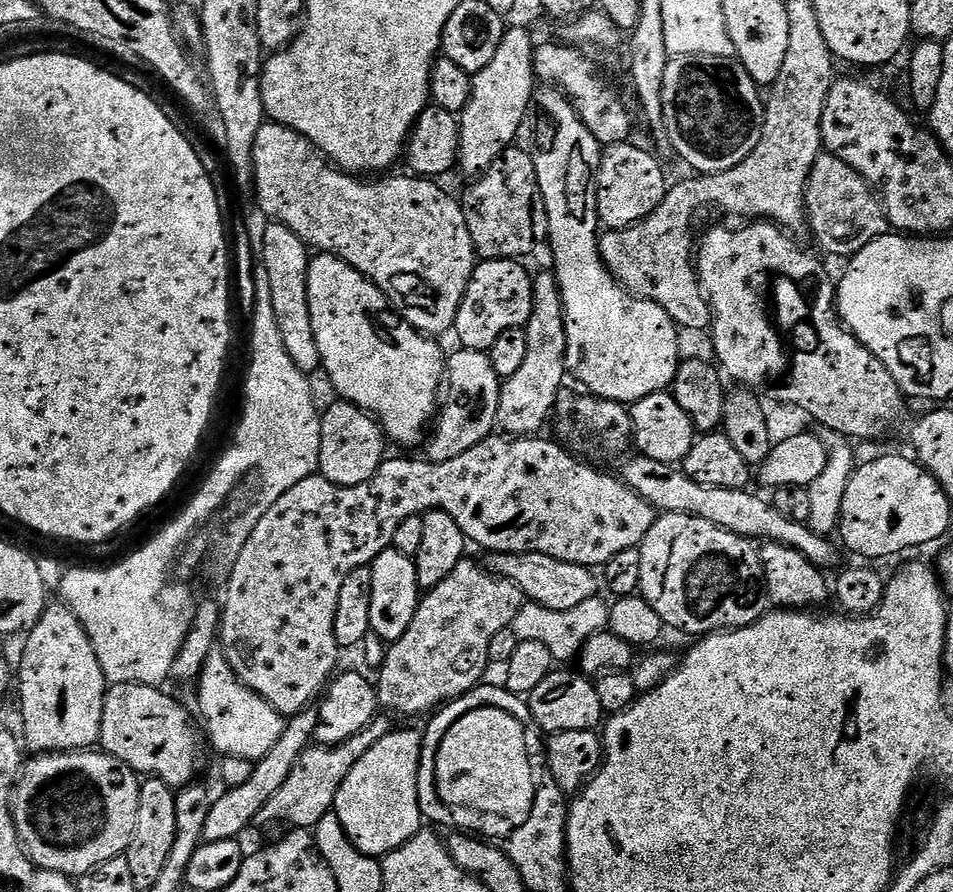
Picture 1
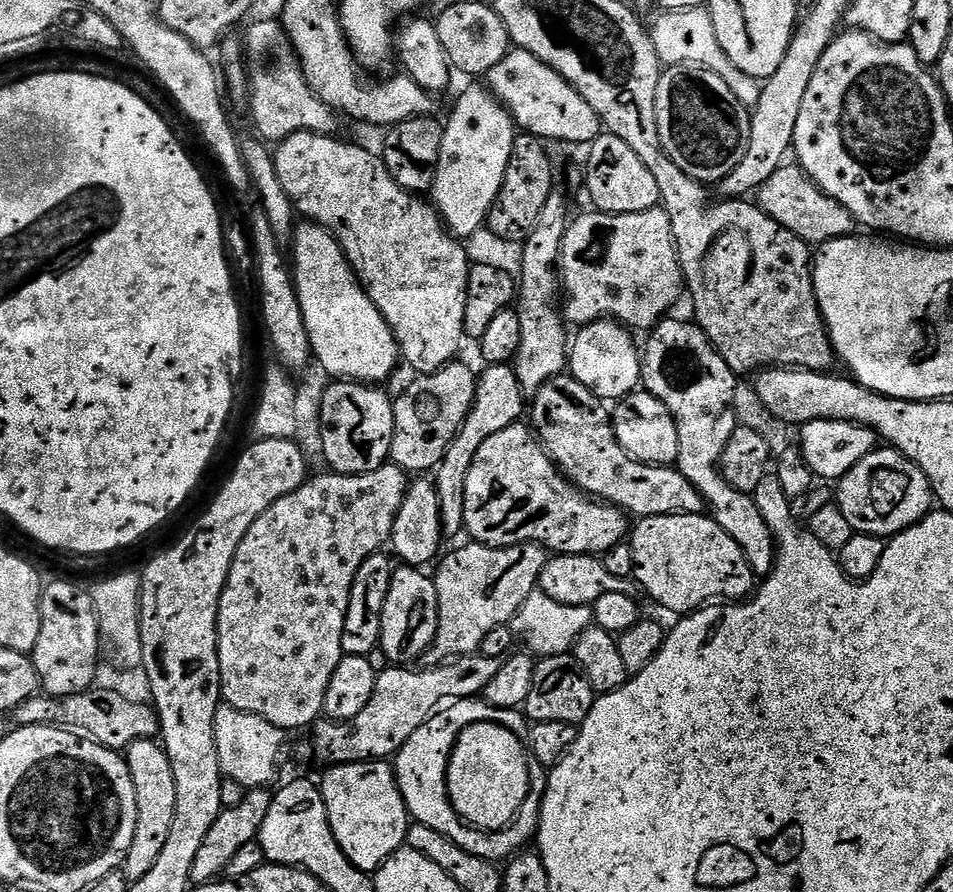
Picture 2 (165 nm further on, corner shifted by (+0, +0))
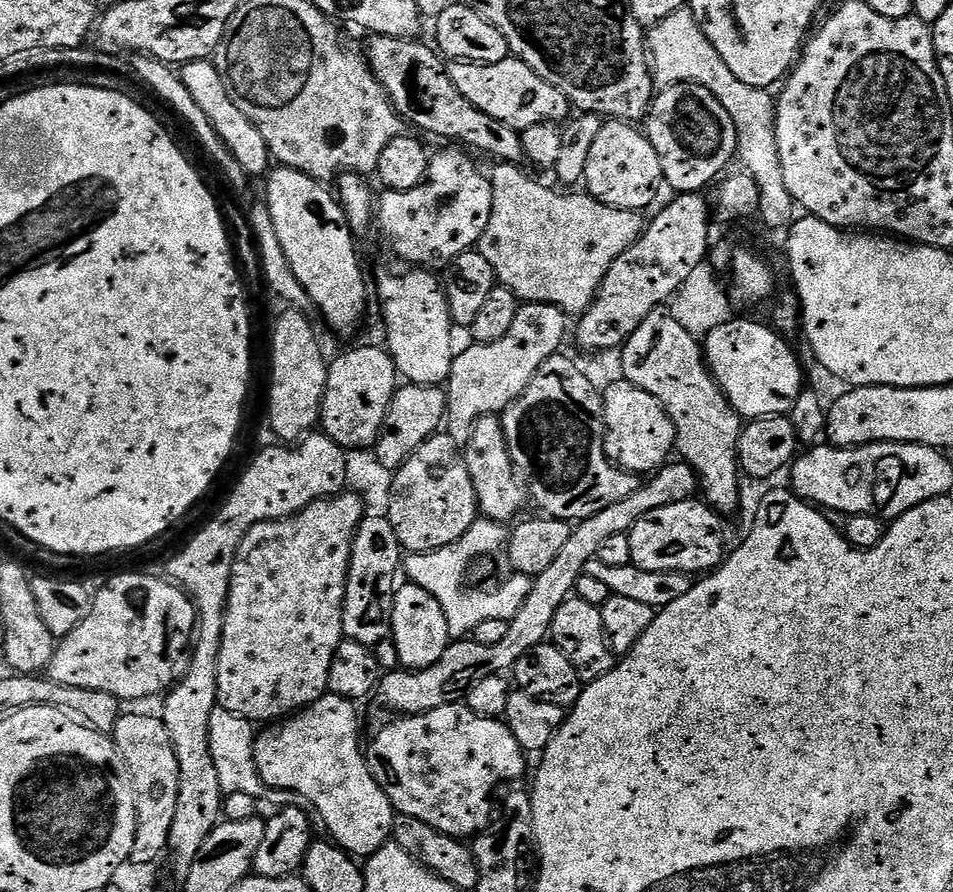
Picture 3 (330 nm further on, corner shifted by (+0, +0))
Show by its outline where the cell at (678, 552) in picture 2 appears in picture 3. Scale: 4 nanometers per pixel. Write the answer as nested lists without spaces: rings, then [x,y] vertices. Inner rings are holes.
[[[696,498],[662,506],[662,510],[650,510],[646,518],[638,518],[628,533],[632,563],[642,570],[655,572],[711,573],[726,556],[724,524],[719,519],[723,520],[716,509]]]

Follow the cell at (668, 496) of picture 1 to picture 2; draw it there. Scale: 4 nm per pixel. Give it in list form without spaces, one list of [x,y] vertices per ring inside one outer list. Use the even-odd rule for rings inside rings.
[[[561,374],[555,376],[550,382],[546,382],[546,386],[542,386],[542,390],[536,392],[534,399],[530,404],[530,416],[532,412],[532,420],[530,419],[531,427],[534,429],[543,449],[552,457],[552,461],[555,462],[556,467],[576,485],[582,492],[587,492],[589,496],[603,500],[609,504],[614,504],[618,508],[624,509],[625,513],[631,514],[636,518],[643,518],[645,516],[669,516],[675,512],[699,512],[705,511],[706,505],[704,502],[704,496],[701,492],[696,490],[690,482],[686,482],[686,478],[680,473],[679,468],[675,466],[669,466],[666,464],[643,464],[638,462],[630,454],[626,454],[626,450],[622,450],[622,446],[618,442],[618,438],[614,434],[612,429],[612,418],[607,408],[605,401],[601,400],[599,396],[595,396],[591,390],[586,386],[582,386],[582,382],[578,382],[571,374]]]

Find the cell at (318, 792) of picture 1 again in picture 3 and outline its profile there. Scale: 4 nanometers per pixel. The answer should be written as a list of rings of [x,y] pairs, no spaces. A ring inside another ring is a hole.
[[[683,462],[665,463],[651,478],[645,479],[630,498],[622,498],[622,502],[614,502],[614,506],[606,506],[598,514],[579,521],[573,527],[566,546],[562,546],[558,558],[535,576],[528,600],[522,602],[522,610],[510,621],[506,638],[498,642],[498,646],[482,646],[472,643],[471,639],[460,638],[449,643],[448,649],[429,668],[415,670],[385,671],[376,687],[374,701],[380,708],[388,712],[396,712],[397,717],[417,716],[430,710],[438,710],[438,706],[459,704],[467,697],[478,682],[485,678],[498,676],[515,669],[518,658],[526,654],[526,650],[534,650],[534,646],[545,643],[549,639],[554,614],[558,614],[558,606],[566,602],[576,590],[578,578],[585,575],[588,563],[596,559],[598,550],[606,538],[619,532],[631,532],[638,518],[646,518],[650,510],[662,510],[662,506],[670,506],[674,502],[693,499],[698,492],[696,471]]]

